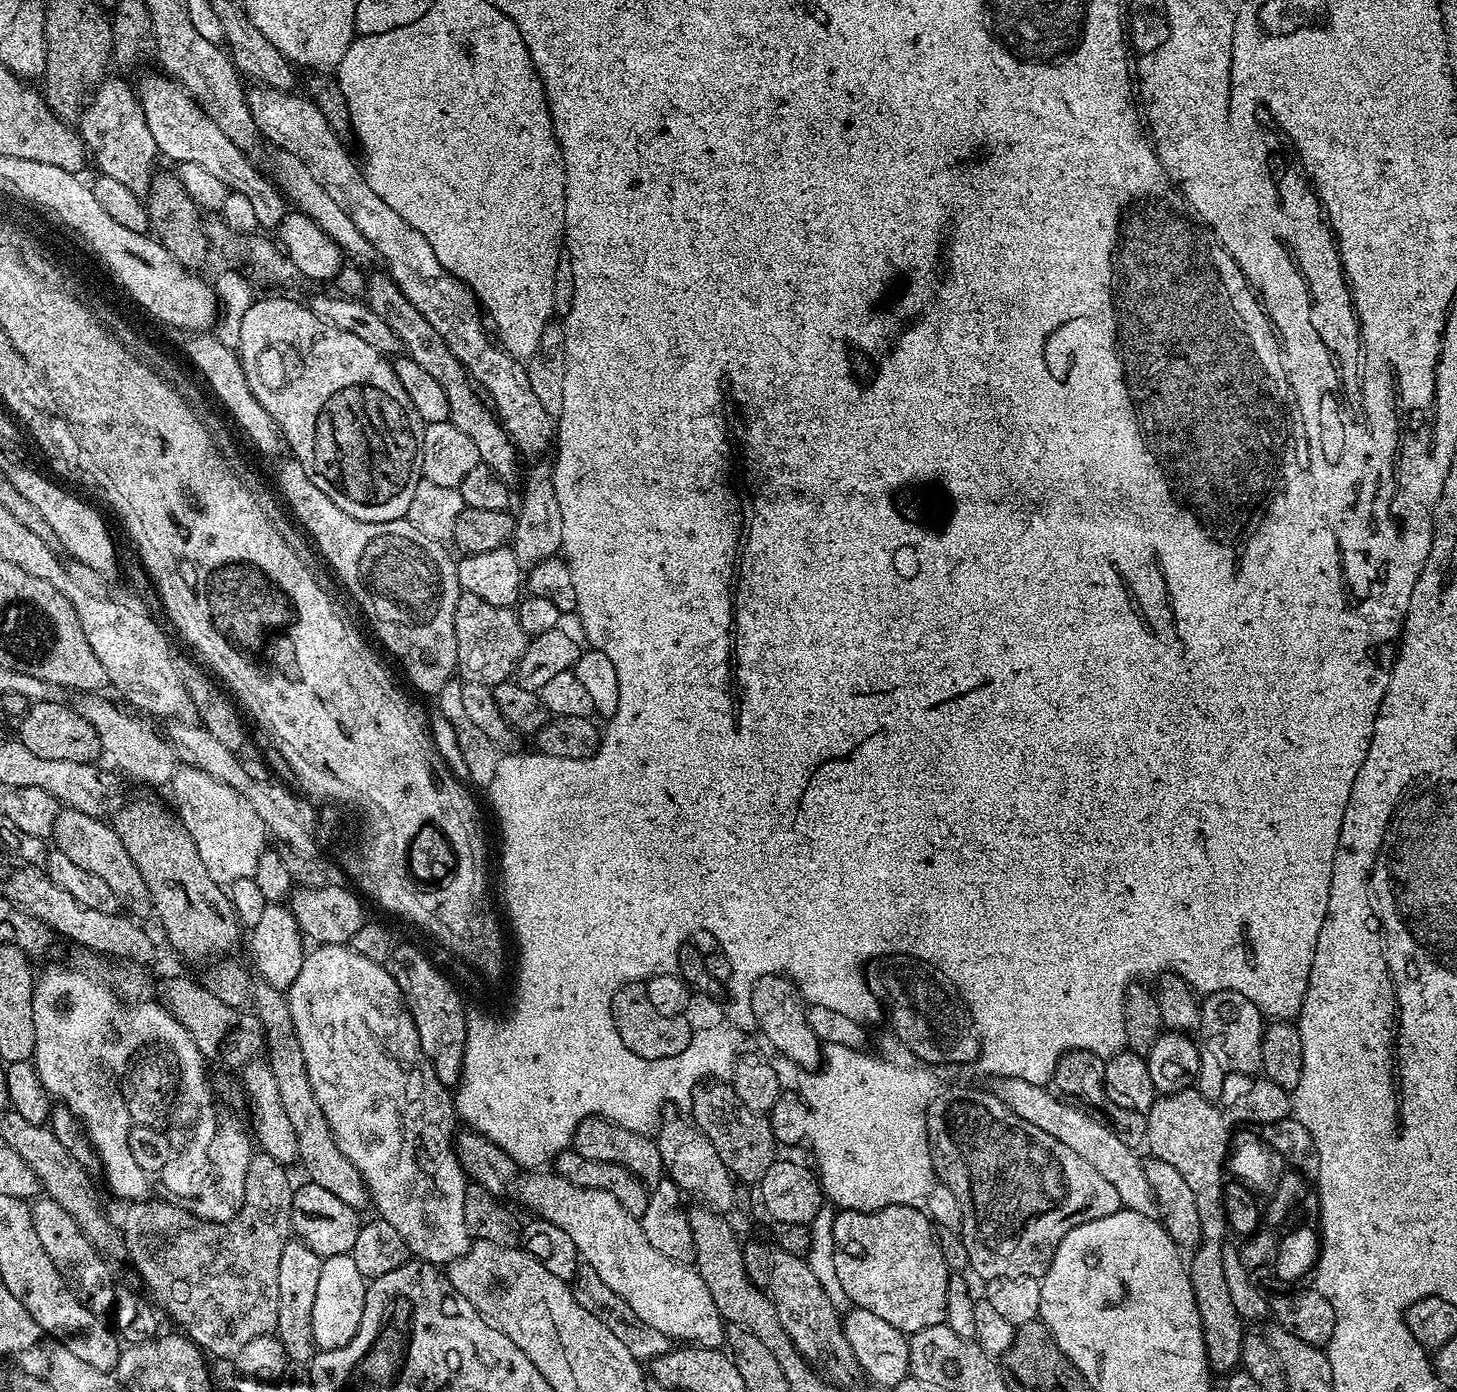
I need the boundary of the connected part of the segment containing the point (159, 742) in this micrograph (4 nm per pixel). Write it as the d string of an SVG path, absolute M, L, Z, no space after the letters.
M96 696L83 697L76 709L98 730L101 751L114 760L117 765L114 766L121 773L126 772L146 784L167 785L178 767L176 750L171 743L161 733L159 735L154 731L149 719L136 714L131 717L110 703L98 699L100 698Z

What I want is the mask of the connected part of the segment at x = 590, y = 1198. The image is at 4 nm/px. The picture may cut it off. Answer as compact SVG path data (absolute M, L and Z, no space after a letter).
M532 1170L525 1176L528 1177L524 1181L519 1181L521 1202L539 1219L554 1222L554 1226L566 1230L581 1261L589 1264L594 1274L598 1274L598 1278L602 1278L602 1282L606 1282L606 1286L610 1286L610 1290L614 1290L614 1294L618 1294L618 1298L622 1298L626 1307L639 1320L646 1322L646 1326L654 1326L654 1330L666 1334L673 1342L695 1342L701 1348L720 1348L725 1343L726 1321L720 1315L718 1306L714 1306L714 1298L710 1298L710 1290L706 1290L706 1282L702 1282L695 1267L676 1264L670 1258L658 1254L658 1250L646 1242L646 1234L642 1234L639 1219L630 1215L622 1202L614 1198L614 1194L576 1186L552 1170Z

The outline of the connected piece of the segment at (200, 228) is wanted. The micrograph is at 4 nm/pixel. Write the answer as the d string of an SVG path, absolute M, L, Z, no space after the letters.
M157 171L146 197L148 223L155 237L164 248L170 250L176 261L189 270L199 269L210 253L206 220L196 203L186 194L186 186L171 171Z

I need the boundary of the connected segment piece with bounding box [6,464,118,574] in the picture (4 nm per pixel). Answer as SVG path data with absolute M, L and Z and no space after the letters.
M12 464L6 468L6 473L10 482L14 484L14 490L26 498L26 502L31 502L46 518L46 523L50 525L50 530L58 534L58 542L63 551L68 551L73 561L90 566L91 569L100 571L103 574L118 568L118 558L116 562L116 548L112 545L112 536L108 533L108 524L100 517L100 512L96 508L91 508L84 500L79 500L76 496L71 496L67 492L67 487L61 486L55 479L47 480L40 472L35 472L32 468L23 468L20 464Z

